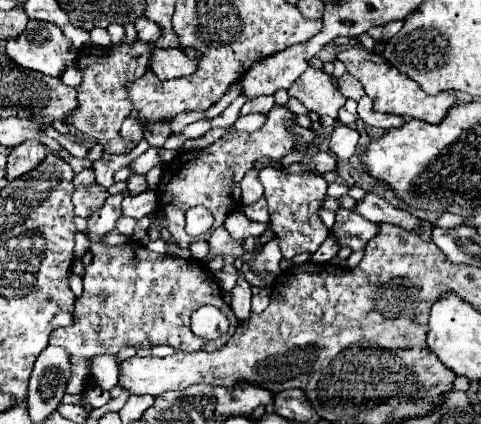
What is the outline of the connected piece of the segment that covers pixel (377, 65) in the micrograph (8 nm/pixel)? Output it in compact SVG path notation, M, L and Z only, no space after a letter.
M350 47L336 53L336 59L346 65L346 73L350 73L362 83L366 95L374 101L374 109L380 113L400 115L406 119L420 119L426 123L440 123L448 115L448 109L456 103L456 95L448 91L434 97L426 95L410 77L404 77L404 73L400 73L394 65L388 65L388 61L384 61L382 55L376 55L368 49Z

